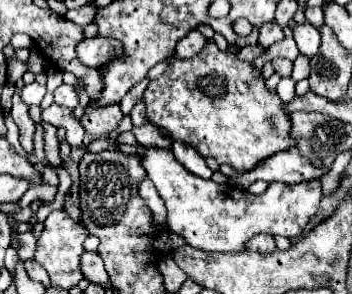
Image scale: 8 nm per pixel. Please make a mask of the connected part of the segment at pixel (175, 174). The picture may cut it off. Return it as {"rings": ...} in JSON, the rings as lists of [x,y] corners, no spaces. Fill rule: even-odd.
{"rings":[[[141,147],[141,167],[147,171],[147,177],[155,183],[161,199],[165,201],[167,207],[167,227],[181,235],[191,247],[201,249],[201,251],[243,251],[245,243],[257,235],[257,233],[267,233],[267,235],[283,235],[289,239],[295,239],[303,233],[305,225],[309,223],[309,219],[317,213],[319,209],[319,201],[321,201],[321,181],[313,179],[313,181],[303,181],[297,185],[285,185],[285,183],[269,183],[267,191],[263,195],[251,195],[247,191],[241,191],[229,183],[215,183],[211,179],[201,179],[201,177],[193,177],[193,173],[189,173],[187,169],[183,169],[183,165],[173,157],[171,149],[163,149],[163,147]]]}

